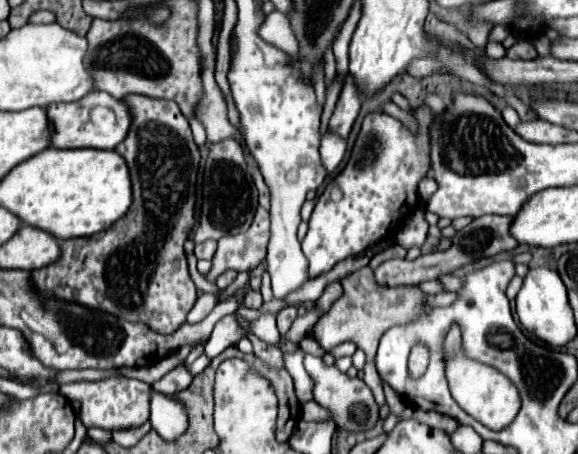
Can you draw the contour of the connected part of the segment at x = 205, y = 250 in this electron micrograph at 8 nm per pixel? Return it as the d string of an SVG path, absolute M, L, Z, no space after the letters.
M206 240L202 244L196 244L194 248L196 258L204 258L204 260L212 260L214 252L216 252L216 240Z

